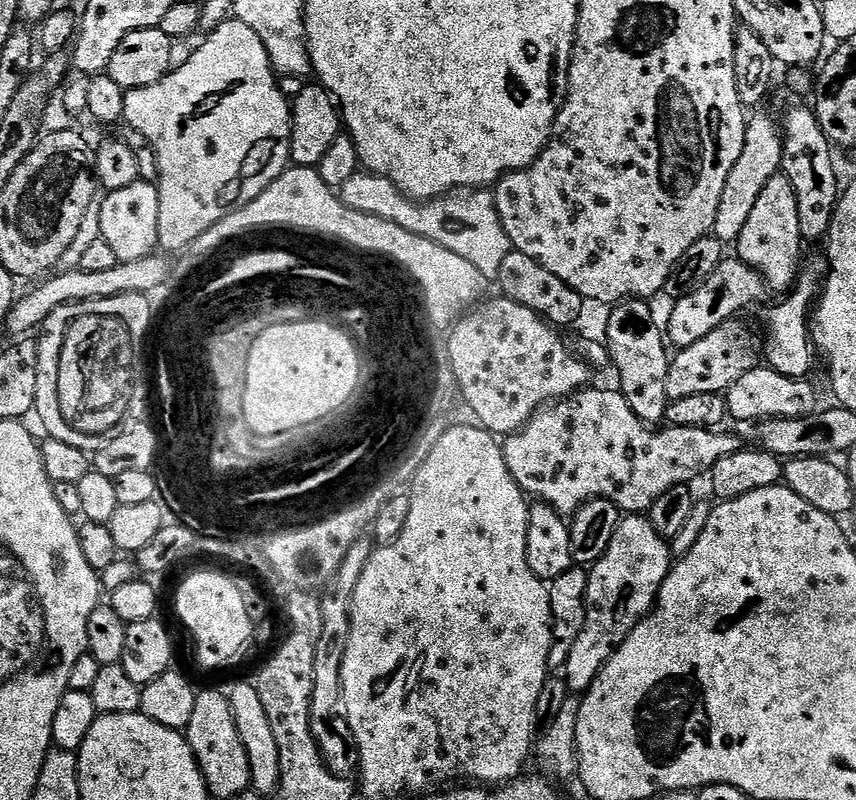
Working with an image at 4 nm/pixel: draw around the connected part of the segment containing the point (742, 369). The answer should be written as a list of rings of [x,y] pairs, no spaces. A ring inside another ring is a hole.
[[[737,318],[735,320],[728,320],[722,326],[718,326],[714,330],[710,330],[710,334],[706,334],[706,338],[698,338],[698,342],[694,342],[694,346],[686,346],[685,348],[679,349],[671,357],[668,373],[666,374],[666,394],[668,395],[669,401],[676,401],[682,398],[693,397],[696,394],[710,394],[714,393],[727,393],[727,390],[730,386],[734,386],[734,382],[738,382],[738,378],[742,378],[742,374],[750,374],[750,370],[754,370],[755,368],[761,367],[762,364],[762,336],[761,333],[755,332],[754,329],[751,328],[748,324],[743,324],[743,319]]]

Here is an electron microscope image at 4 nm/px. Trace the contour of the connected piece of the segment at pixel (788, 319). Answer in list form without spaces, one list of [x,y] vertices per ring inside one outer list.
[[[812,254],[808,257],[808,255],[801,261],[801,267],[800,271],[797,273],[797,281],[794,285],[794,289],[792,293],[789,293],[784,299],[786,299],[781,306],[776,306],[769,310],[768,312],[768,328],[767,330],[764,330],[764,360],[765,363],[772,367],[773,370],[776,373],[785,374],[787,377],[794,378],[795,380],[801,380],[805,379],[810,373],[808,373],[812,368],[812,352],[814,356],[814,348],[811,343],[811,329],[810,329],[810,313],[813,307],[813,304],[815,303],[815,300],[817,299],[817,296],[819,295],[819,292],[821,291],[822,285],[824,280],[827,279],[828,275],[828,260],[827,257],[823,254]]]

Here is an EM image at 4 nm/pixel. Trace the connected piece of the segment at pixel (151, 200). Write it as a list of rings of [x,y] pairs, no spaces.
[[[141,179],[122,186],[122,190],[107,193],[100,200],[100,238],[114,250],[117,262],[138,262],[157,251],[159,201],[159,187]]]

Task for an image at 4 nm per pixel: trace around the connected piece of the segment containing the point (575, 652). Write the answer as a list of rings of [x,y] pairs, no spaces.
[[[628,514],[621,519],[618,530],[614,530],[614,538],[610,538],[610,546],[598,563],[591,565],[588,572],[588,593],[586,594],[586,626],[582,634],[578,634],[578,642],[570,650],[570,658],[566,658],[562,669],[562,679],[568,683],[569,693],[583,694],[592,687],[594,678],[606,666],[609,658],[622,646],[624,639],[632,633],[634,626],[644,619],[656,607],[656,596],[674,563],[669,541],[658,534],[651,520],[644,514]]]

